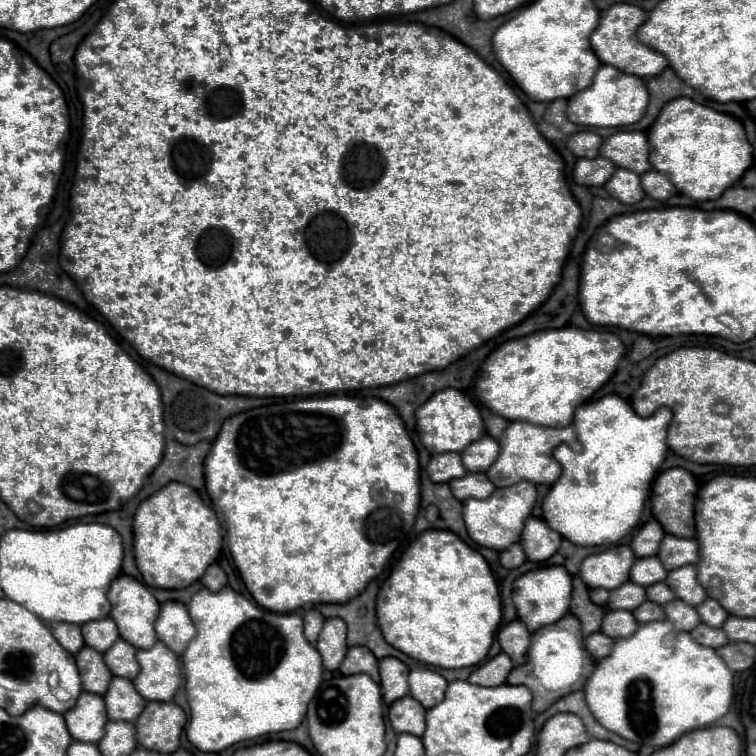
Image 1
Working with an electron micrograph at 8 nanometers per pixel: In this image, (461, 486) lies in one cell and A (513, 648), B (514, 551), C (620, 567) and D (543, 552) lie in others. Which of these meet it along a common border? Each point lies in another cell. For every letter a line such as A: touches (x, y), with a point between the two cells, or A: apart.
A: apart
B: apart
C: apart
D: apart

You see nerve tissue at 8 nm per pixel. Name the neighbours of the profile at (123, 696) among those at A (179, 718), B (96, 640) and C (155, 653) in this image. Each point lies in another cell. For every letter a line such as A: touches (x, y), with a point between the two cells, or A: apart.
A: touches (140, 712)
B: apart
C: touches (138, 692)

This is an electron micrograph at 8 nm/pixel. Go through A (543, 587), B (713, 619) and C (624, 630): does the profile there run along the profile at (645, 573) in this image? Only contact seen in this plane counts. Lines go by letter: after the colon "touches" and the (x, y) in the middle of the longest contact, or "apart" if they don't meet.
A: apart
B: apart
C: apart

